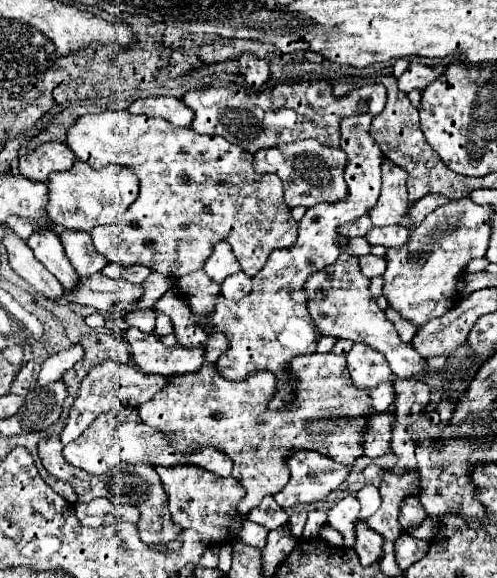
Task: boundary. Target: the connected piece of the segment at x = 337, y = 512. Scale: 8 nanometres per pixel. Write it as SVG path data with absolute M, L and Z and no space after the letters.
M346 495L328 511L328 523L344 537L344 547L356 545L356 523L360 521L360 503L356 497Z

